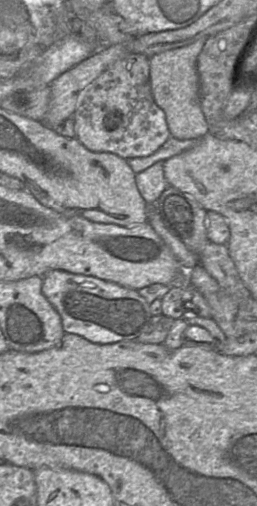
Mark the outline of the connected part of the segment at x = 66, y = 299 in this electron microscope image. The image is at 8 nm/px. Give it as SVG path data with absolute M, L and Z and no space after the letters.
M52 270L42 280L42 293L59 313L65 333L79 335L96 344L135 340L153 317L150 303L135 289L63 270Z

